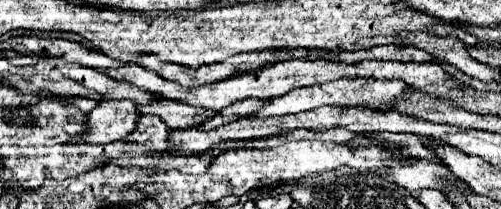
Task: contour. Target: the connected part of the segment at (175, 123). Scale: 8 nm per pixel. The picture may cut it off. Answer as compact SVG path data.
M154 100L148 106L138 106L140 114L154 114L160 116L172 130L188 130L204 124L206 120L214 118L216 112L204 110L204 108L194 108L182 102L174 100Z

